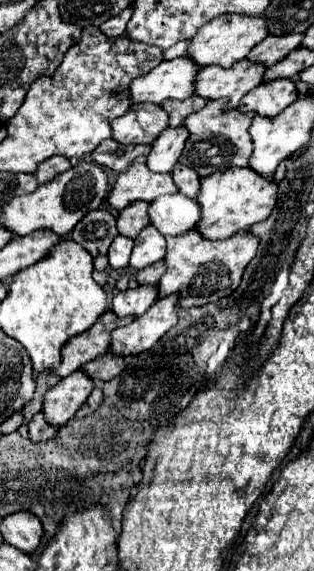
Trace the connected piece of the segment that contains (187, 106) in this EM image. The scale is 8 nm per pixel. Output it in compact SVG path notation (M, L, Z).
M193 95L193 99L185 99L185 101L169 99L169 101L161 103L161 107L169 113L169 125L171 127L179 127L179 125L183 125L183 121L185 121L185 117L189 113L199 111L205 103L207 103L207 99L201 99L201 97Z

